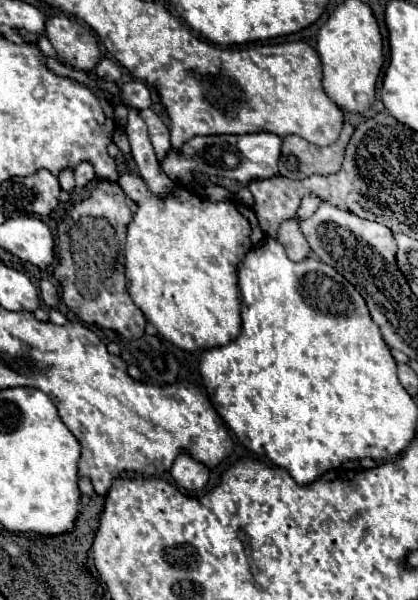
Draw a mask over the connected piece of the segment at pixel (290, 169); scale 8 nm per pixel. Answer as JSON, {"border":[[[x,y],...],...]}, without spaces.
{"border":[[[344,123],[336,143],[318,147],[298,135],[284,137],[282,155],[278,161],[278,173],[288,179],[306,179],[310,175],[332,175],[338,173],[344,159],[344,149],[354,133],[350,123]]]}

